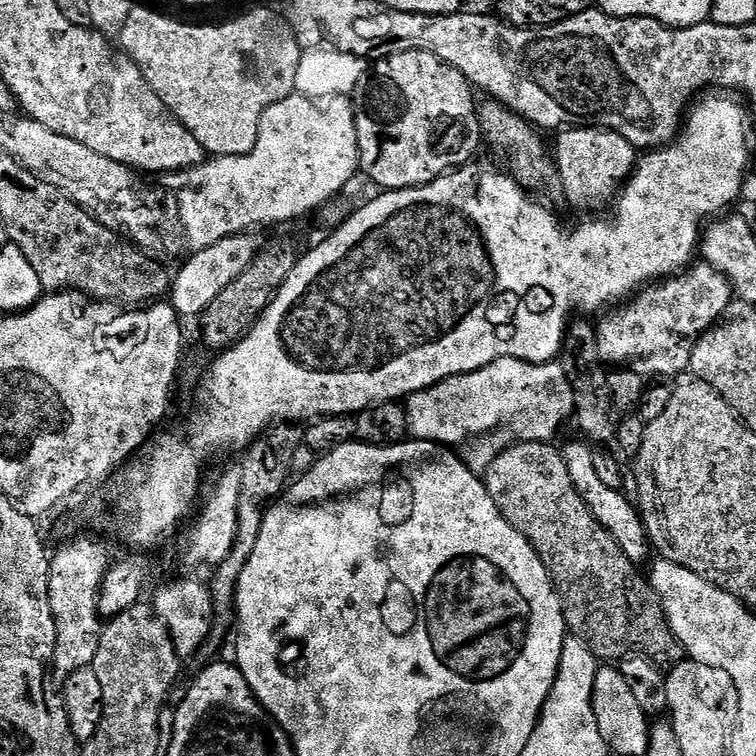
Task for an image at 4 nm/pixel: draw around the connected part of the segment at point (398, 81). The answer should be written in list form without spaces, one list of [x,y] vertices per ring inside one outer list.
[[[407,52],[406,54],[394,54],[393,56],[387,56],[384,60],[375,61],[371,65],[370,71],[367,73],[366,79],[361,83],[360,87],[356,89],[354,93],[354,99],[352,100],[352,109],[354,110],[354,118],[356,119],[356,129],[358,130],[358,150],[360,151],[360,172],[363,175],[368,175],[374,183],[377,184],[377,189],[380,190],[395,190],[397,188],[420,188],[424,184],[429,184],[437,180],[439,176],[447,176],[448,173],[456,171],[458,168],[463,168],[469,163],[468,160],[472,155],[475,154],[479,148],[482,148],[482,137],[480,135],[480,123],[476,117],[476,110],[478,107],[477,97],[472,97],[474,95],[474,89],[471,84],[468,83],[468,79],[463,76],[458,70],[454,70],[448,64],[443,64],[438,58],[434,58],[434,54],[426,54],[425,52]]]

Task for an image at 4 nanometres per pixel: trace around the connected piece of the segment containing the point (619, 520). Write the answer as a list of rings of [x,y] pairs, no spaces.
[[[577,439],[573,444],[563,445],[562,448],[566,470],[570,470],[570,482],[574,482],[574,490],[578,490],[582,502],[586,502],[590,514],[594,514],[594,518],[600,523],[602,530],[606,530],[606,534],[610,534],[610,538],[614,538],[614,542],[618,542],[622,554],[626,554],[626,558],[630,558],[633,564],[643,565],[643,560],[649,559],[648,528],[644,525],[639,510],[635,508],[637,505],[628,500],[621,490],[610,490],[610,486],[605,486],[600,481],[594,467],[593,445],[583,439]]]

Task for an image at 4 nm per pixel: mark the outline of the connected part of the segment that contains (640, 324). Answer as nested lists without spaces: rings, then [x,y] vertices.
[[[703,262],[693,263],[683,274],[641,291],[631,302],[609,311],[603,317],[605,320],[601,324],[599,322],[596,328],[601,361],[608,366],[623,366],[645,378],[651,378],[651,376],[679,377],[691,369],[694,346],[700,341],[700,337],[727,313],[733,300],[732,287],[718,270],[714,270]]]

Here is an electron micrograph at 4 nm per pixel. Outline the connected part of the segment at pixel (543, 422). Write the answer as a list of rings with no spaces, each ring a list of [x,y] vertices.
[[[498,358],[490,366],[474,370],[470,374],[451,376],[432,388],[416,392],[407,397],[408,436],[418,440],[429,440],[451,448],[460,461],[474,473],[483,474],[496,458],[514,444],[526,442],[555,441],[556,431],[573,419],[575,390],[563,363],[531,364],[518,358]]]

